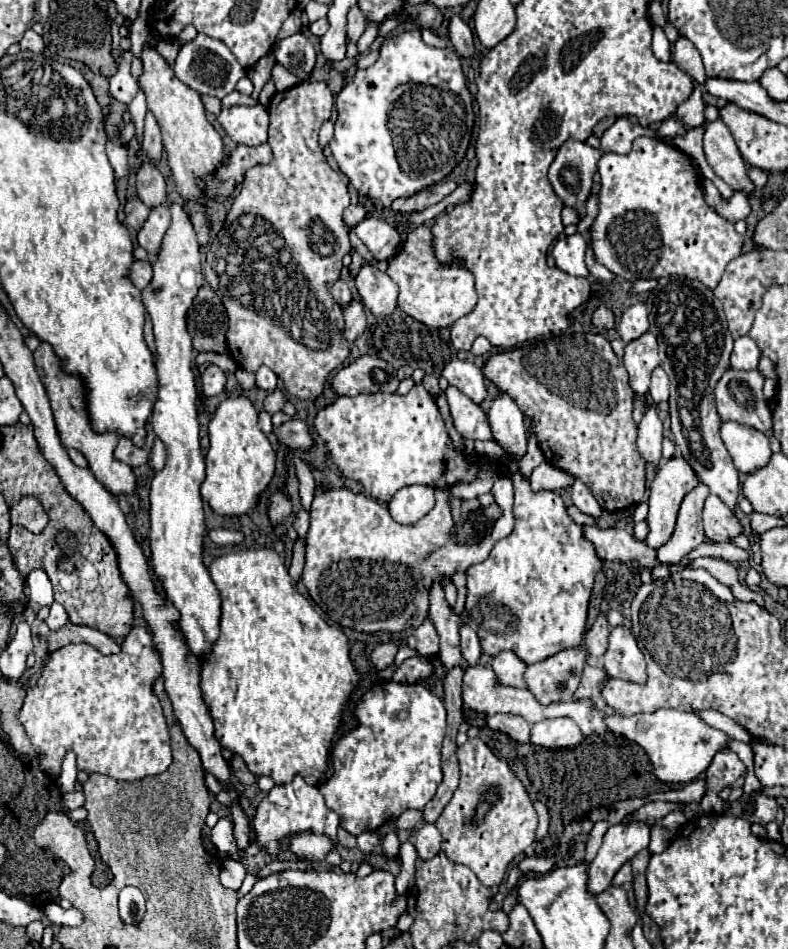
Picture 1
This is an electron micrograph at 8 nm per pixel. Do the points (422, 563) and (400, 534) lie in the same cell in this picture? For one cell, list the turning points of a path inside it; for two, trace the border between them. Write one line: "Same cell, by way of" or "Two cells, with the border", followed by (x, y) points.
Same cell, by way of (412, 548)

